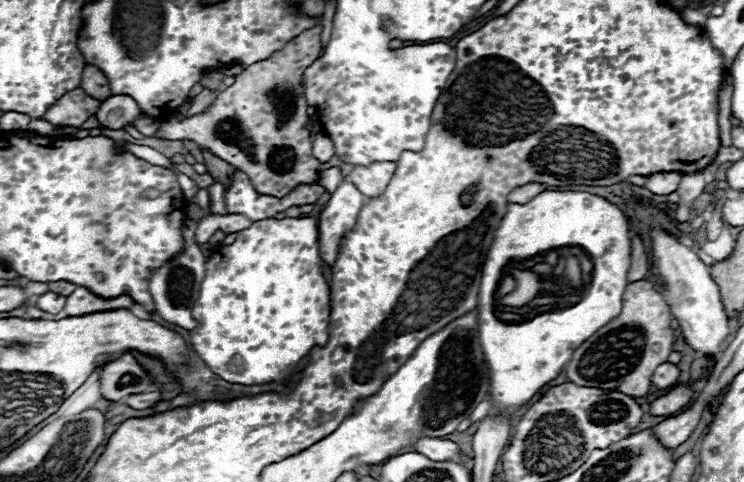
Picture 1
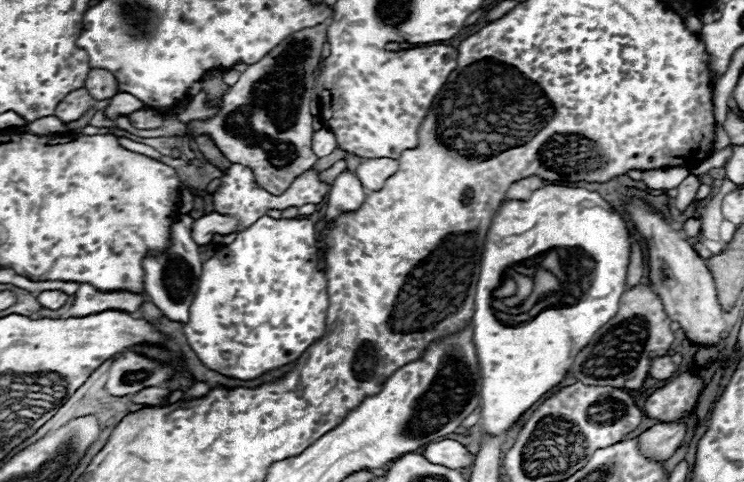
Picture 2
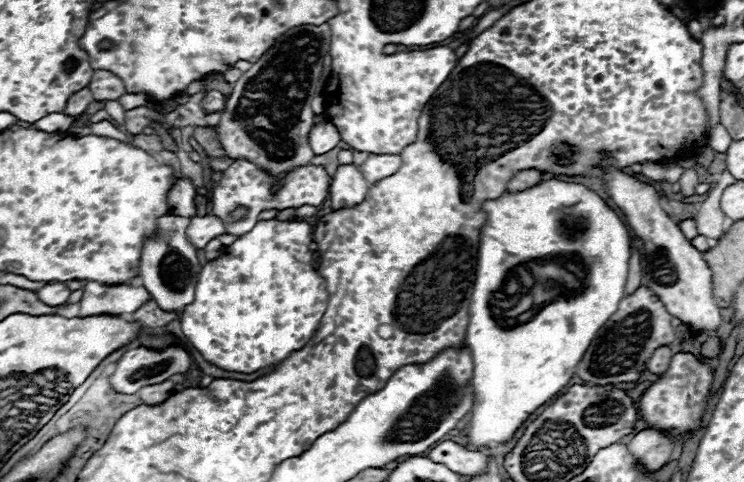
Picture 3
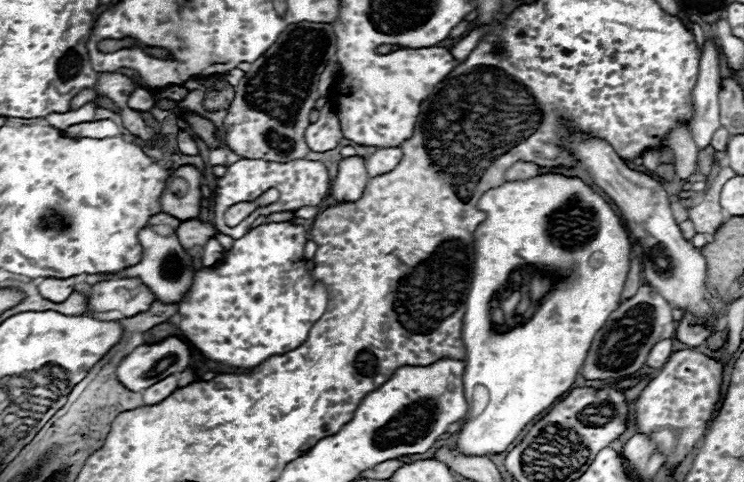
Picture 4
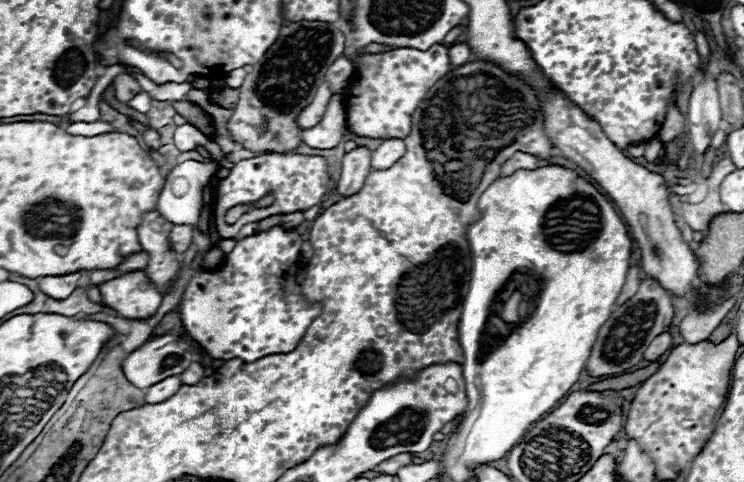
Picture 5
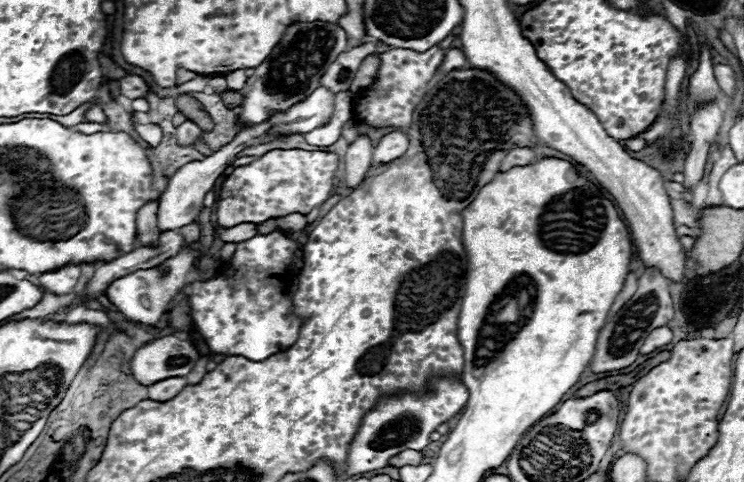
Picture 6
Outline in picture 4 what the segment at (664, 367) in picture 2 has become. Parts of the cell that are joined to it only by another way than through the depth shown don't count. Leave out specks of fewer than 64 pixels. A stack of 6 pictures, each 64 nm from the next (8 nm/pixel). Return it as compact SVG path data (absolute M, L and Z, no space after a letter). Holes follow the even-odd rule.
M660 340L652 346L648 358L646 358L646 364L650 368L662 368L666 364L666 360L670 358L672 354L672 340Z

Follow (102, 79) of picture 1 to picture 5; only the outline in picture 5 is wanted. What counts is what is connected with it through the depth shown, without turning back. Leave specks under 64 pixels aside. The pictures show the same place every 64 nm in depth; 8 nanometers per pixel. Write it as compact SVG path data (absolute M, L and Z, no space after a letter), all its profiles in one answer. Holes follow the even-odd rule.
M118 74L112 84L114 84L114 90L116 90L116 98L118 98L118 100L130 100L130 98L134 98L138 92L142 92L140 84L138 84L136 78L130 76L130 74Z

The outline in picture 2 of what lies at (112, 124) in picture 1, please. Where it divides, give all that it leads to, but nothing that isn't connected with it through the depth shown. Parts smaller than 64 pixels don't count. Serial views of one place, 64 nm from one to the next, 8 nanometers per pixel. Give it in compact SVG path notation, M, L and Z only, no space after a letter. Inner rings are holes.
M120 92L118 96L114 96L114 98L110 100L110 106L108 106L104 112L106 112L106 116L108 116L110 120L114 120L118 114L128 116L128 114L140 110L140 108L144 108L144 104L142 104L136 96L128 94L128 92Z

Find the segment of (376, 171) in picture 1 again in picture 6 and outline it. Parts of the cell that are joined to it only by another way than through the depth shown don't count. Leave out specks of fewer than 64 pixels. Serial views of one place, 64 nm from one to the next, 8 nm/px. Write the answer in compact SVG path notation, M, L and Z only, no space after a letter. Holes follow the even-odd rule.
M394 130L394 132L386 134L380 140L380 144L374 148L374 162L390 162L390 160L402 156L408 150L408 144L410 144L410 140L408 140L406 132Z

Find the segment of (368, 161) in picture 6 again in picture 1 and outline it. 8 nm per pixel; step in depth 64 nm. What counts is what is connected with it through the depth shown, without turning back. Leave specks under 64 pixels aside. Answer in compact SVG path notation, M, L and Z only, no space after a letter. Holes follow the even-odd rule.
M342 180L328 198L326 208L318 218L320 230L320 256L332 264L338 256L340 238L354 226L354 220L364 206L364 196L350 180Z

